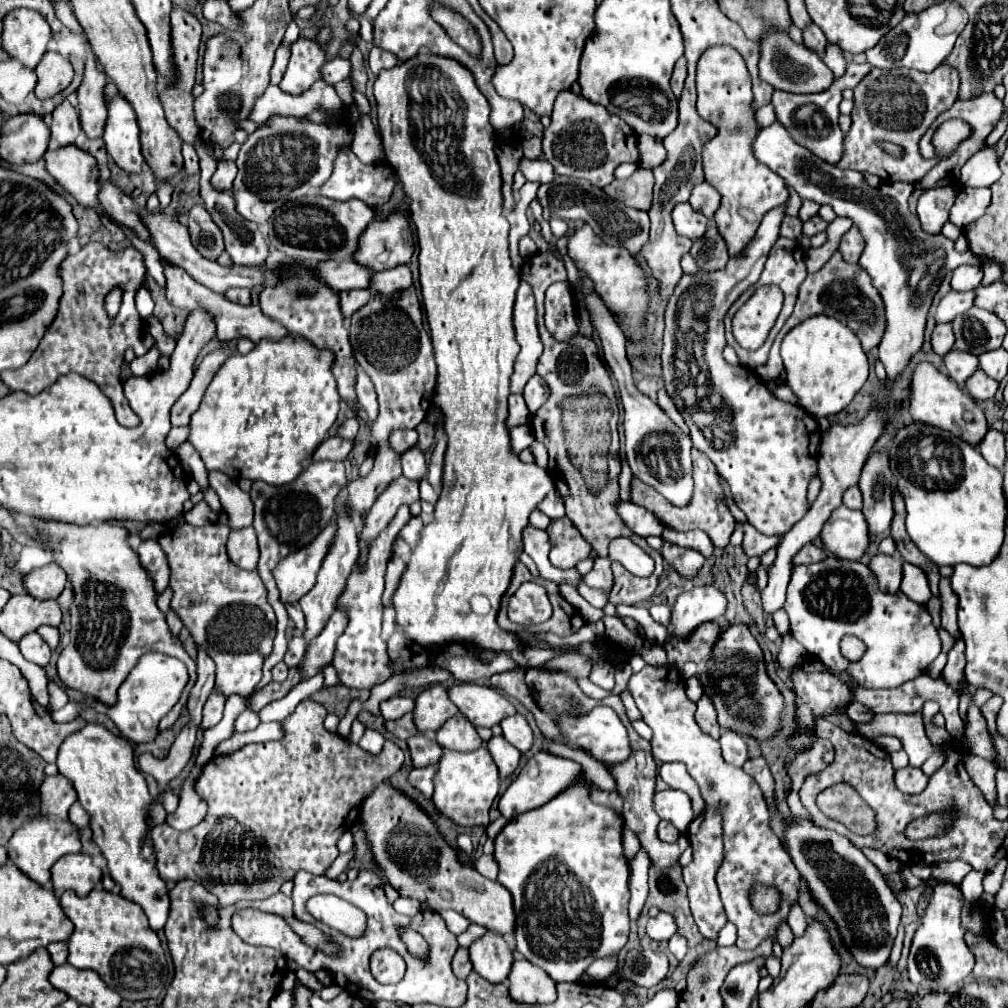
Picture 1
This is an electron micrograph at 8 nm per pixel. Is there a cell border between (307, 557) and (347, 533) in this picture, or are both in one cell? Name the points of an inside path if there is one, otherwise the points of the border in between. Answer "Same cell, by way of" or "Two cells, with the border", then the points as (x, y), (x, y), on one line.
Two cells, with the border (304, 597), (315, 586), (322, 560), (325, 560), (326, 552), (330, 549), (331, 541), (334, 540), (334, 534), (338, 529), (336, 516)

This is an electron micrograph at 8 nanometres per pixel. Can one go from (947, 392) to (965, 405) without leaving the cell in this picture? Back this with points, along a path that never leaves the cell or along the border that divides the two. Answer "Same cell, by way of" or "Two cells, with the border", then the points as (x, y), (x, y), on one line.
Same cell, by way of (958, 397)

